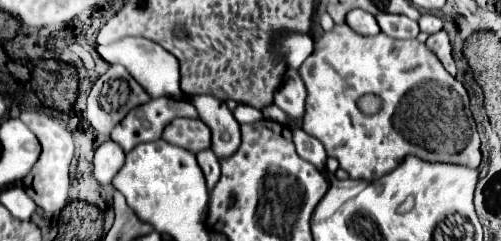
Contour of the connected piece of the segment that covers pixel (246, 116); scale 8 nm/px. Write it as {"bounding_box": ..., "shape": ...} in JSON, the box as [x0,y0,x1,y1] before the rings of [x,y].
{"bounding_box":[233,104,263,124],"shape":[[[238,104],[237,108],[233,110],[233,115],[240,124],[257,122],[263,118],[261,110],[247,106],[247,104]]]}

